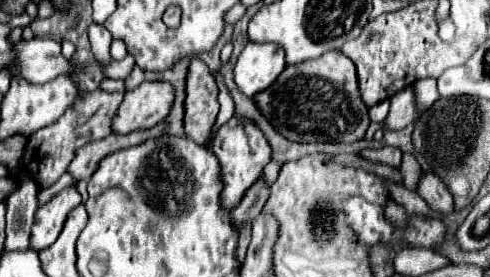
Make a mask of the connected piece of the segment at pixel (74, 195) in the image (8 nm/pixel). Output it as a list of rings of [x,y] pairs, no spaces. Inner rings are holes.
[[[71,185],[61,189],[43,207],[39,207],[31,229],[31,249],[41,251],[49,247],[59,237],[69,211],[81,203],[83,203],[81,193],[77,191],[75,185]]]

